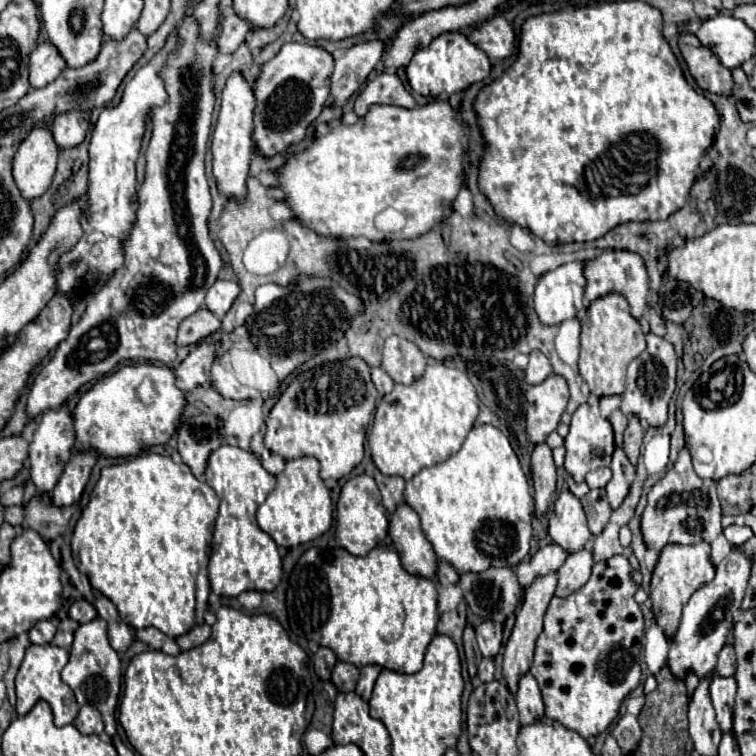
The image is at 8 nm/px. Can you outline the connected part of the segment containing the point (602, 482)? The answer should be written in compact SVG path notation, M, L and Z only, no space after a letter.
M597 468L595 472L589 472L589 476L585 478L589 488L605 488L609 480L611 480L611 470L609 468Z

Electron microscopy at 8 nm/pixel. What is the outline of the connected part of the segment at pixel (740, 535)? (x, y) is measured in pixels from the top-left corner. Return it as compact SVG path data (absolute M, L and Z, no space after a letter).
M737 524L727 526L727 528L723 530L723 534L727 536L727 540L729 540L733 546L739 546L739 544L747 542L747 540L753 536L753 532L751 532L749 526L737 526Z

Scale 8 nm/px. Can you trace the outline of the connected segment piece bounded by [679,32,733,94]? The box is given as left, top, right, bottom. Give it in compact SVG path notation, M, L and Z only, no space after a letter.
M681 32L679 36L679 50L689 66L691 76L699 84L699 88L727 94L733 88L731 70L721 64L721 60L711 52L711 48L703 46L695 34Z

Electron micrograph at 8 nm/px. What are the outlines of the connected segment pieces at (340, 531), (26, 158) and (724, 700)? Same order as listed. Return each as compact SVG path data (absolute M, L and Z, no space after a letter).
M367 474L349 478L341 490L337 500L337 526L335 526L335 540L341 548L345 548L353 556L367 556L371 548L375 548L385 536L389 528L387 510L381 504L381 494L375 480Z
M33 128L13 158L13 178L25 200L43 196L57 170L59 148L49 130Z
M719 675L713 676L709 693L722 733L732 730L733 727L735 692L737 692L737 682L733 676L727 676L727 678L722 678Z

